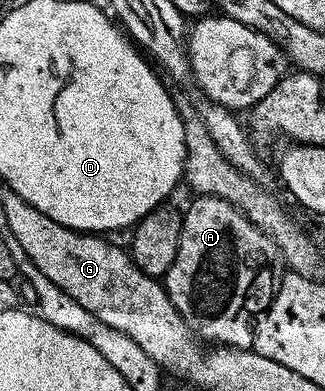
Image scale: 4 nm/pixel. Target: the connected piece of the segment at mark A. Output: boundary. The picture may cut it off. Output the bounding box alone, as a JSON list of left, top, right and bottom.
[162,197,284,350]

